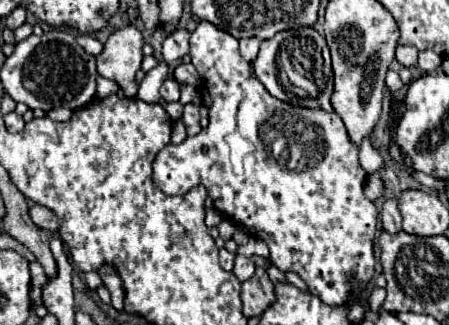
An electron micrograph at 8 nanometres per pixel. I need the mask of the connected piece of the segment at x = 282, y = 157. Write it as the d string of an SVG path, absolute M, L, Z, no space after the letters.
M201 21L199 27L195 29L195 33L191 35L189 39L191 43L191 49L189 49L189 55L191 55L191 63L195 65L199 77L201 77L201 83L203 85L203 93L207 97L207 111L209 111L209 125L201 129L199 135L195 137L187 137L183 143L179 145L173 145L169 143L167 147L163 147L163 151L157 153L155 161L153 161L153 183L167 195L183 195L187 193L191 187L195 185L205 185L207 191L209 191L209 197L213 199L213 207L223 215L223 219L229 219L233 225L237 227L243 227L251 237L257 237L257 239L263 239L267 243L267 247L271 249L271 263L281 269L283 273L285 271L293 271L297 273L307 285L309 285L309 291L311 295L319 297L325 305L331 305L331 307L337 307L337 305L345 305L351 301L353 293L359 293L363 291L369 281L373 279L373 273L375 273L375 251L373 251L373 241L375 241L375 233L377 233L377 209L375 205L365 197L363 193L363 185L365 185L365 179L367 179L367 173L361 169L359 165L359 159L357 159L357 153L359 149L347 139L347 129L343 127L343 121L339 119L339 115L335 115L333 111L323 111L323 109L307 109L307 107L293 107L289 103L283 103L279 99L275 99L265 87L261 81L257 81L253 77L253 71L251 71L251 65L239 55L239 47L237 47L237 39L219 29L217 25L209 23L209 21Z

